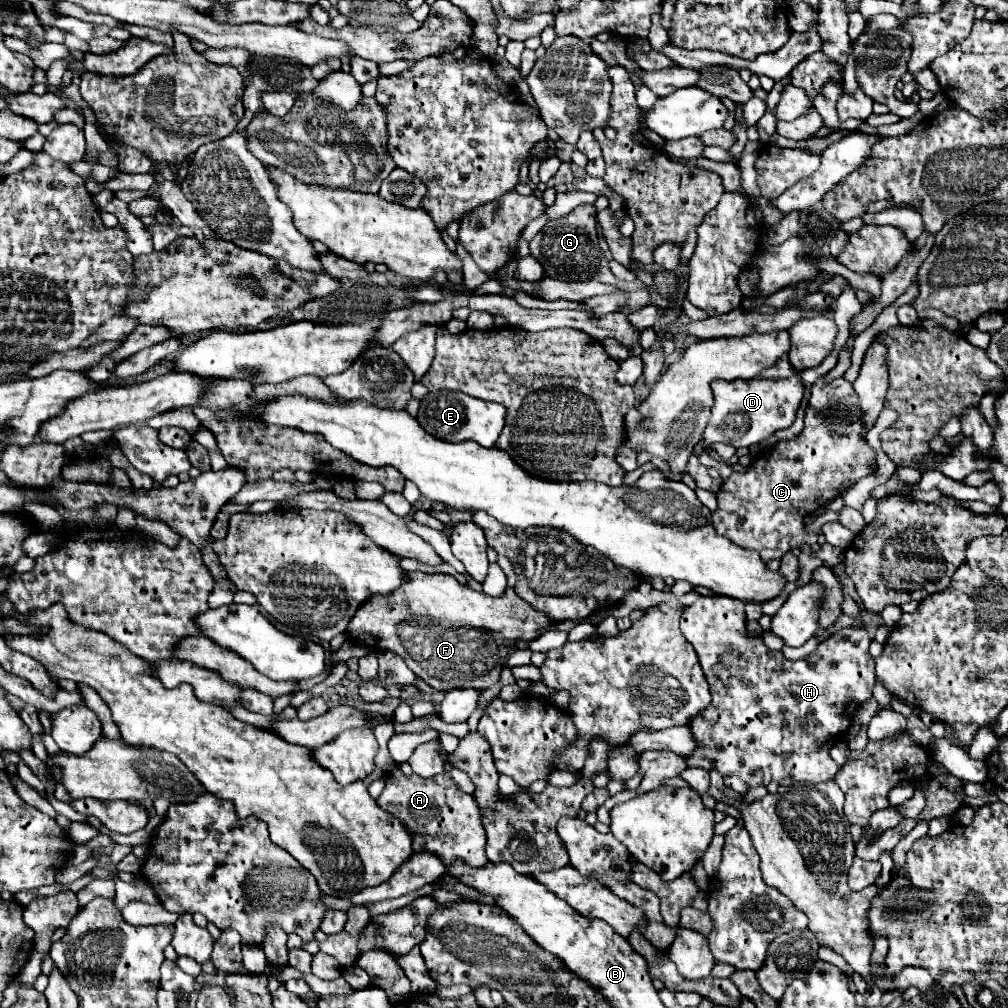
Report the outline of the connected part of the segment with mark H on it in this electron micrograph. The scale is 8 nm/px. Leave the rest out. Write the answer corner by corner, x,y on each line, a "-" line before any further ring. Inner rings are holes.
708,594
690,606
684,606
680,618
684,638
694,646
700,666
708,668
708,684
712,688
710,706
690,720
690,730
698,742
694,754
688,756
688,766
718,770
726,786
736,794
746,794
754,786
768,786
776,780
782,786
796,782
828,782
836,776
836,762
828,756
836,736
848,730
854,710
872,696
876,674
872,674
872,658
868,654
870,634
866,628
844,628
822,642
812,654
802,660
786,660
780,652
768,650
760,638
752,638
746,630
744,604
736,598

